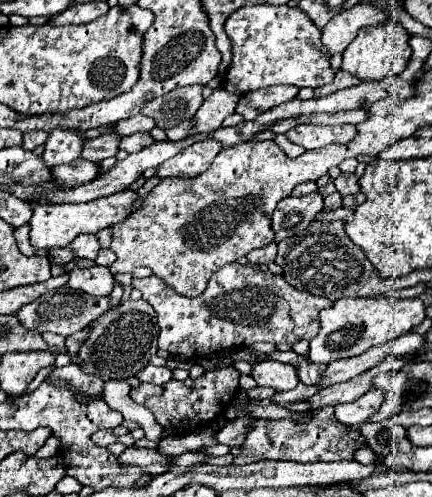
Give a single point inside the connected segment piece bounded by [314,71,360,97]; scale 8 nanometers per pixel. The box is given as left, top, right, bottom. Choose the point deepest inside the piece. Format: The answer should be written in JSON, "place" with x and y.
{"place":[342,80]}

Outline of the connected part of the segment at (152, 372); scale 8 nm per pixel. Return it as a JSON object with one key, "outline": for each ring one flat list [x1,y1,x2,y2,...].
{"outline":[[148,365,148,367,144,367,144,371,140,371,138,379,144,381,144,383,162,385,162,383,168,383,168,381,172,379,172,371,170,371,168,367,154,367,154,365]]}

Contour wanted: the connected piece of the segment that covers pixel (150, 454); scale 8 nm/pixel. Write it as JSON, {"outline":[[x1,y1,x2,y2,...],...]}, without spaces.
{"outline":[[136,447,126,449,120,455,120,461,148,469,152,475,160,475,162,471,168,469,168,457,158,453,158,451,152,451,152,449,136,449]]}

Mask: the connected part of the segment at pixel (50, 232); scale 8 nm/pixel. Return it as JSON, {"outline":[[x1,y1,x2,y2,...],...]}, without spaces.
{"outline":[[134,191,114,193,110,197,100,197,88,203,66,203,66,205,36,205,32,219,30,219,30,245,34,249,52,249,52,247,66,247,72,243,74,237,80,233,98,233,104,227,112,227,122,223,130,215,130,207,136,201]]}

